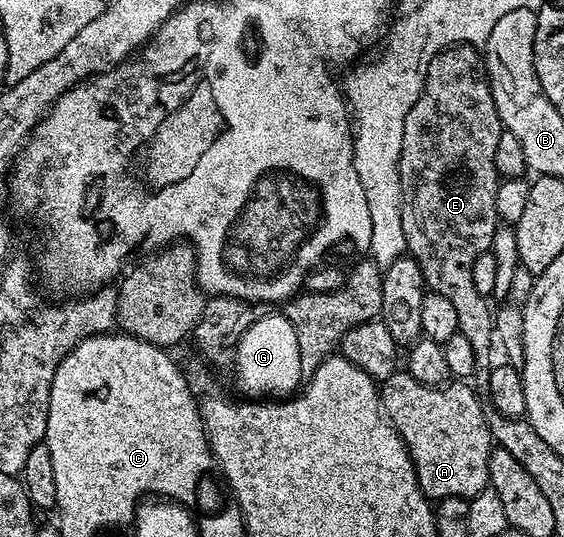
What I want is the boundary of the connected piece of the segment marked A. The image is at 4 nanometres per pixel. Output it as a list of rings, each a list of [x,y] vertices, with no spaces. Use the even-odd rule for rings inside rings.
[[[400,368],[397,369],[395,374],[383,379],[382,385],[379,387],[379,392],[380,404],[384,408],[384,416],[392,423],[392,427],[400,433],[400,439],[403,440],[404,446],[407,448],[408,454],[412,458],[412,463],[416,469],[416,475],[418,476],[420,491],[424,494],[425,498],[429,500],[439,500],[441,498],[449,498],[450,496],[458,496],[459,498],[470,499],[478,492],[489,489],[490,483],[488,480],[488,473],[490,472],[490,456],[494,449],[494,439],[488,427],[486,406],[480,403],[479,396],[468,387],[468,384],[460,380],[452,380],[442,386],[427,386],[418,380],[414,380],[414,376],[410,376],[407,369]]]

